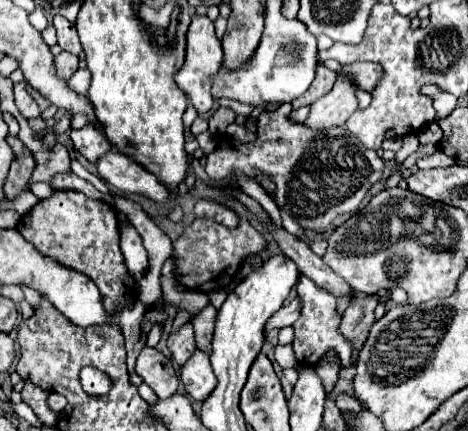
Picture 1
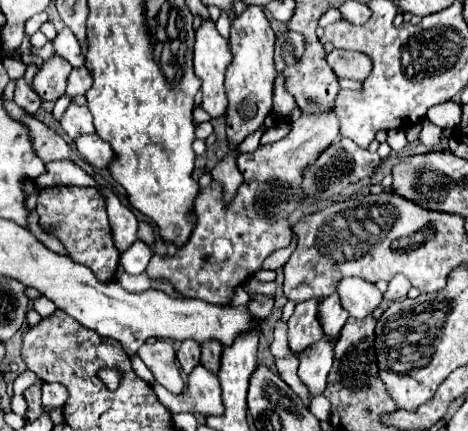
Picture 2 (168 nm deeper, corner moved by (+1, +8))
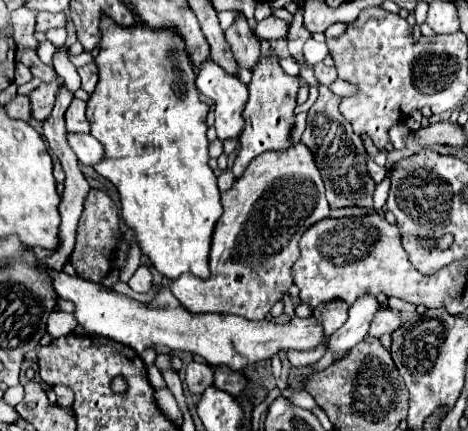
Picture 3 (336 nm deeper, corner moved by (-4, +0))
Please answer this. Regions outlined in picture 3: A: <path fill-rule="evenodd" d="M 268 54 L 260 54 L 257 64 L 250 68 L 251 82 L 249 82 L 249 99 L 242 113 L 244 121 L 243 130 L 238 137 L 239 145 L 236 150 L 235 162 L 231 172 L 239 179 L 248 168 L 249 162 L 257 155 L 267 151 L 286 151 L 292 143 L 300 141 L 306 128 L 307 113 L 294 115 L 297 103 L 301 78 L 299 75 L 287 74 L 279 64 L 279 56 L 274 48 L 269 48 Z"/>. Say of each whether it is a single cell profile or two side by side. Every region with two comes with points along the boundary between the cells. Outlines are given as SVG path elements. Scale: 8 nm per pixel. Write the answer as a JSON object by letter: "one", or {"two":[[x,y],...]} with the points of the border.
{"A":{"two":[[295,115],[294,123],[289,133],[289,139],[292,142]]}}

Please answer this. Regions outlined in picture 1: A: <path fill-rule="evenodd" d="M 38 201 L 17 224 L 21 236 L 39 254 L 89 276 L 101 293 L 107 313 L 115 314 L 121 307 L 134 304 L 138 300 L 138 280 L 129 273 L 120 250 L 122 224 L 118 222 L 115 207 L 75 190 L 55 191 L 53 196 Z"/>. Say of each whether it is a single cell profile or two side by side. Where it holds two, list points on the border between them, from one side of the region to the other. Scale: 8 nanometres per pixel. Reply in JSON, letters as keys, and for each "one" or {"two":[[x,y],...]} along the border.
{"A":"one"}

